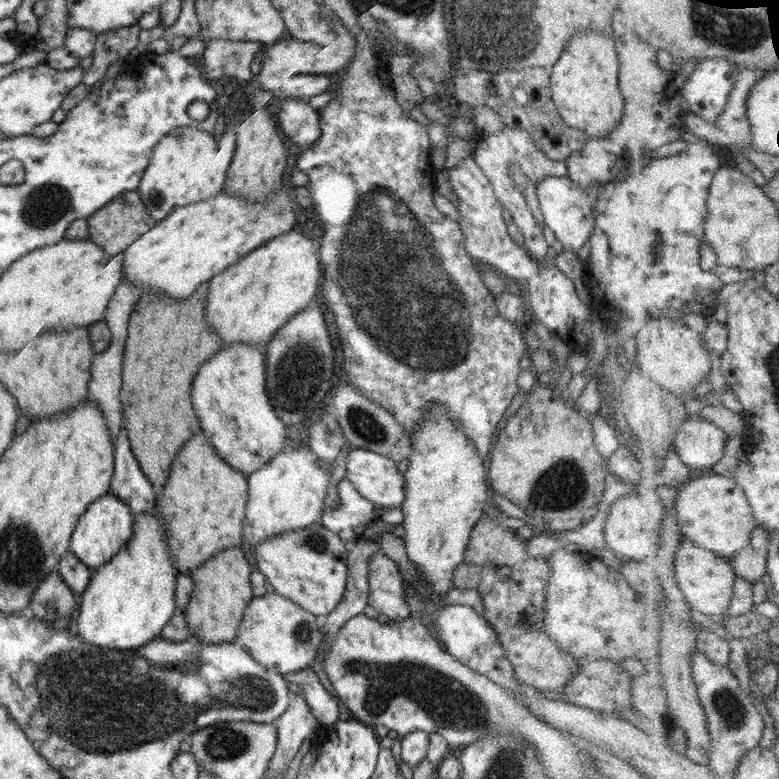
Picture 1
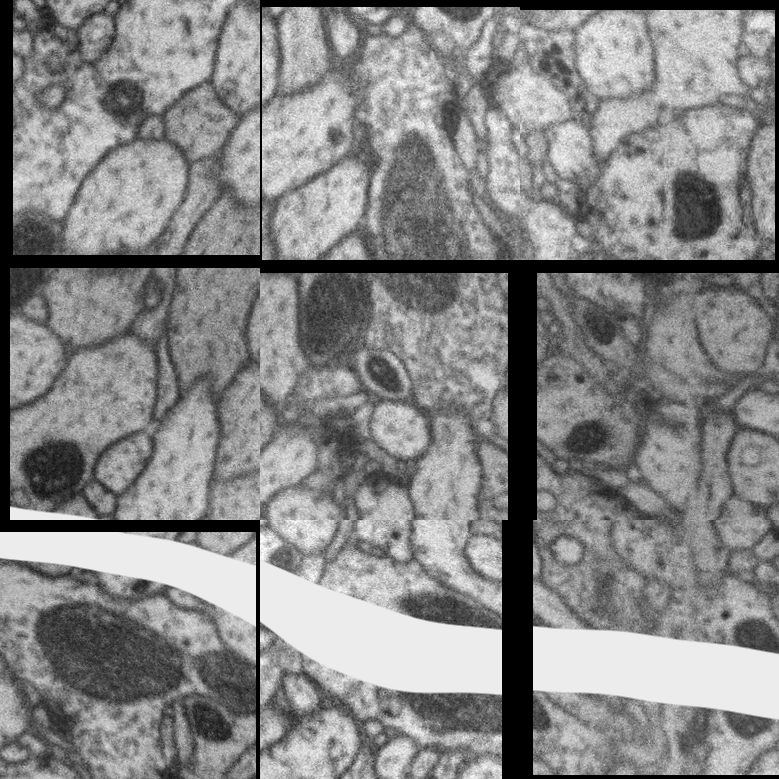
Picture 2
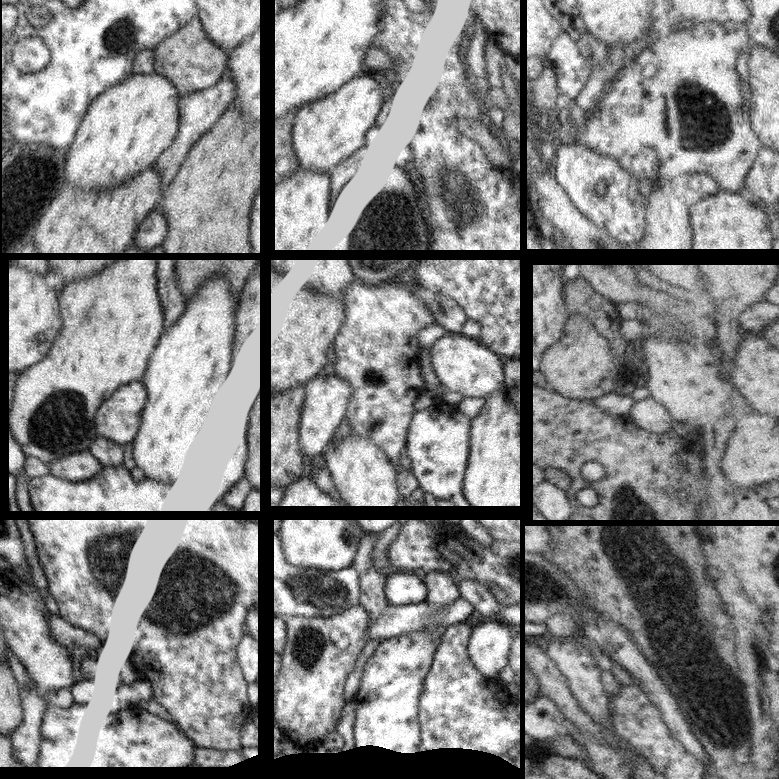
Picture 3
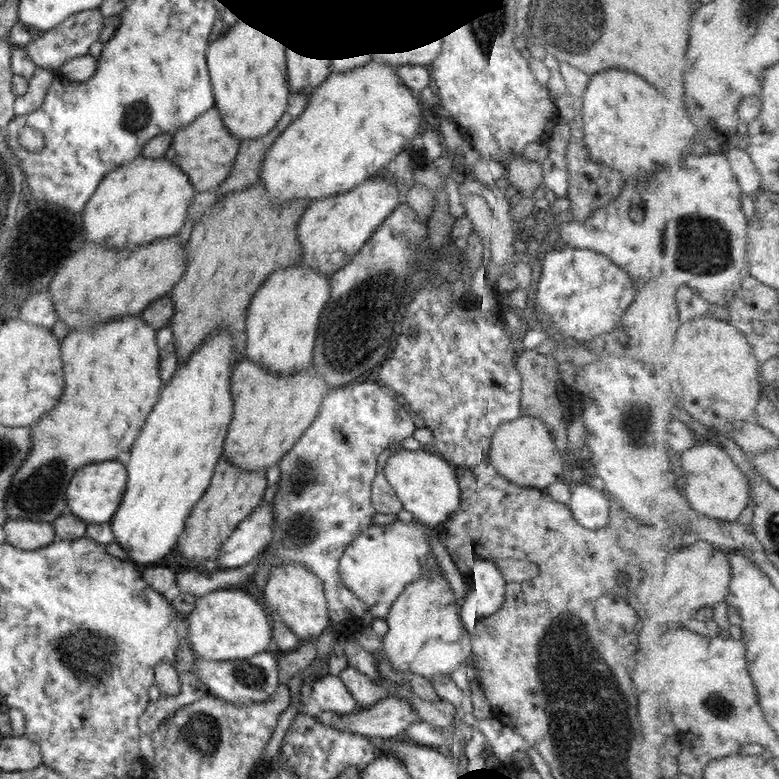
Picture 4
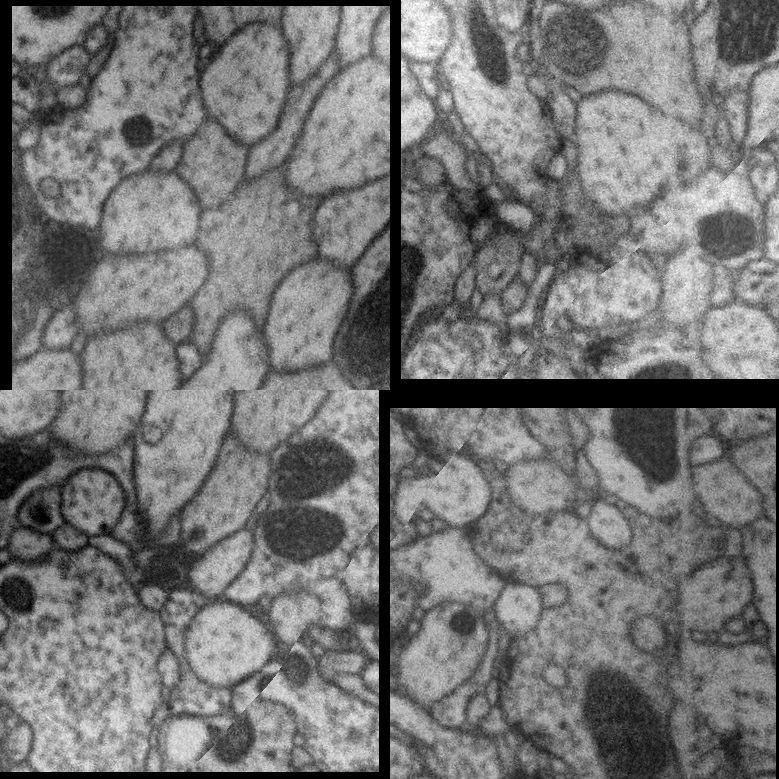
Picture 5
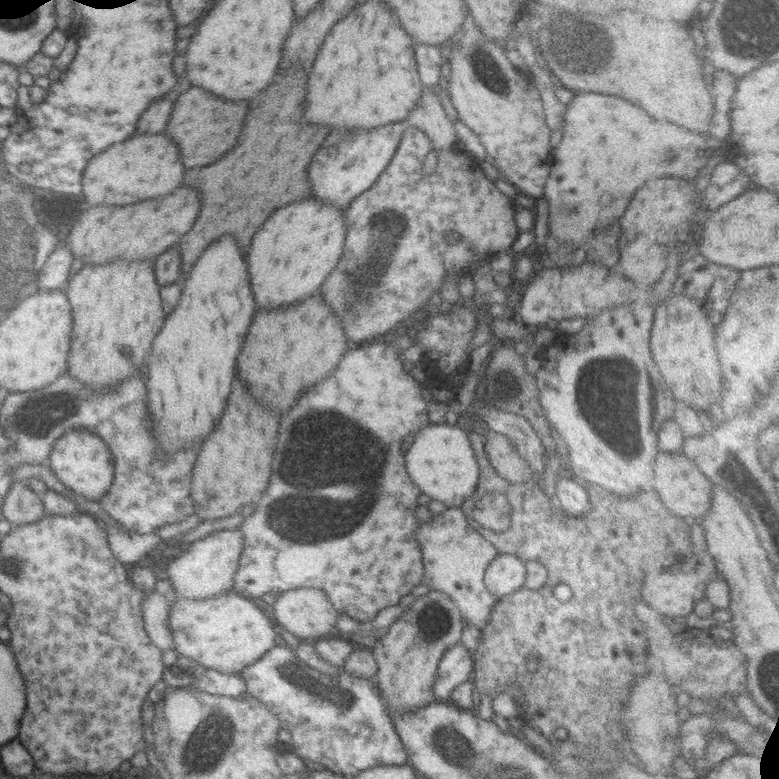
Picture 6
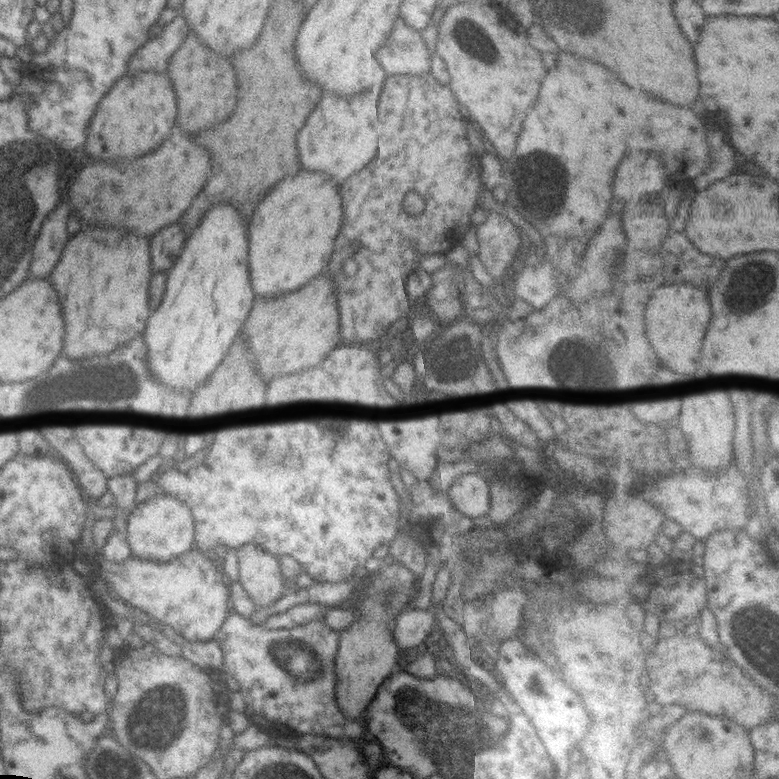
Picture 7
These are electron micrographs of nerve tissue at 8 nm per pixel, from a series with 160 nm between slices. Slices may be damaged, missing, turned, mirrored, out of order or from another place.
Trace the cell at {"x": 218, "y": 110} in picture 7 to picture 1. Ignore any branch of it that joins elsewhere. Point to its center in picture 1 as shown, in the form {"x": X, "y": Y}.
{"x": 118, "y": 225}

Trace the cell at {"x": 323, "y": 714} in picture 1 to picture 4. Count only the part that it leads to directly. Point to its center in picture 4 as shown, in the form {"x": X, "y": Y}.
{"x": 329, "y": 693}

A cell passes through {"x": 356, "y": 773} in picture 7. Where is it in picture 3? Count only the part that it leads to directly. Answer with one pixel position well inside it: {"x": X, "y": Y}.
{"x": 488, "y": 648}

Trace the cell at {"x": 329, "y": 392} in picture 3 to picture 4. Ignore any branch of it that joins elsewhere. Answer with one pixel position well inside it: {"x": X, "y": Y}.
{"x": 255, "y": 532}

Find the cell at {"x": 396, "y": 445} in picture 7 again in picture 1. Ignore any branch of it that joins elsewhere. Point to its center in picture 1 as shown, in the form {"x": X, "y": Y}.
{"x": 374, "y": 476}

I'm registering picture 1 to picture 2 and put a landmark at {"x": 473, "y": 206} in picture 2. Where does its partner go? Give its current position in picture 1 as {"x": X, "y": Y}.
{"x": 458, "y": 261}

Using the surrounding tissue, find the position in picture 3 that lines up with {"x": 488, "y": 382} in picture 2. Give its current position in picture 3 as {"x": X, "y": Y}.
{"x": 538, "y": 328}

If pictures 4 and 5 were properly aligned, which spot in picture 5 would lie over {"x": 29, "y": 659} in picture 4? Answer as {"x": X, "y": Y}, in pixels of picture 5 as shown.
{"x": 37, "y": 678}

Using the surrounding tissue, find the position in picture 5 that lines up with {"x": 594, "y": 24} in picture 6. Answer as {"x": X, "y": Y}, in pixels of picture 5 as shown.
{"x": 602, "y": 31}

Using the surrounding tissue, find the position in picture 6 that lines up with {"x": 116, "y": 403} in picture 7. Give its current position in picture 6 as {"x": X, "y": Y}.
{"x": 138, "y": 406}

